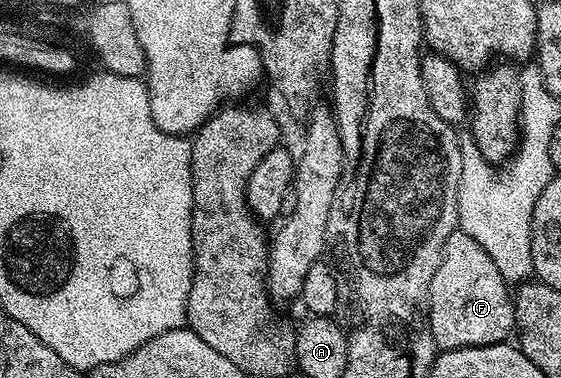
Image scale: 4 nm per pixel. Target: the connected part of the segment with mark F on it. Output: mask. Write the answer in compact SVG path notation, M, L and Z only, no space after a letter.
M452 233L444 247L444 258L434 271L428 292L428 326L440 351L499 345L513 336L516 307L509 282L498 275L498 267L494 267L494 259L486 255L482 243L470 239L470 235Z

